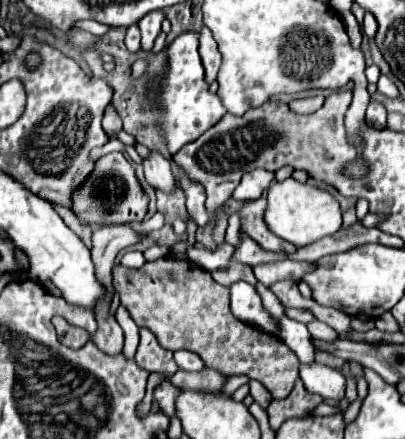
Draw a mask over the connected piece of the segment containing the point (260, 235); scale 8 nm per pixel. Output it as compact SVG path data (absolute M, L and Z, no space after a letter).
M229 198L225 204L221 204L213 216L225 212L227 216L231 214L239 214L241 218L241 232L247 234L251 240L255 240L259 246L263 246L263 250L267 252L281 252L281 254L293 254L297 246L277 238L275 234L271 234L263 222L263 212L265 212L267 200L259 198L253 202L237 202L233 198Z

